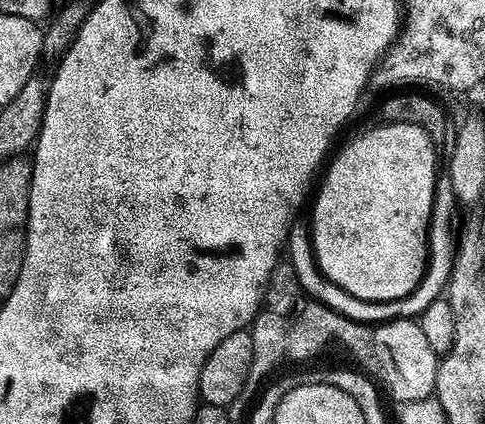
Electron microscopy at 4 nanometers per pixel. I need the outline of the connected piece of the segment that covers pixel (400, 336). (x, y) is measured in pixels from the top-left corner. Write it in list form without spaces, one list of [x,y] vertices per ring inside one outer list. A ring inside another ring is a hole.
[[[402,318],[378,323],[371,332],[371,356],[373,360],[377,359],[381,376],[397,402],[410,404],[416,400],[428,400],[434,395],[439,354],[431,350],[416,319]]]

